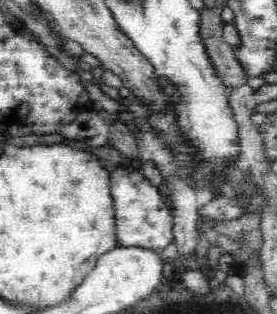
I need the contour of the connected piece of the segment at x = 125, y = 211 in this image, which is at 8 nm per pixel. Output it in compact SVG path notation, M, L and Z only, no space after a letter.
M111 165L107 167L112 174L111 194L114 200L117 247L147 248L161 253L174 240L171 234L173 217L169 207L161 200L160 191L149 183L143 173L127 173Z

